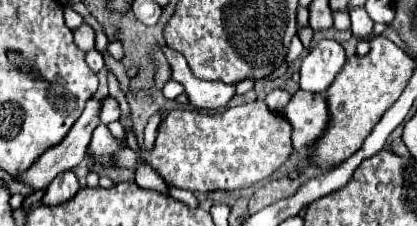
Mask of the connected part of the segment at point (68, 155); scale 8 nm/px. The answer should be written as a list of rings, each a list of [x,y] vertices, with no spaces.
[[[90,98],[90,100],[86,102],[86,108],[84,108],[82,116],[76,120],[76,124],[72,126],[72,130],[68,132],[68,136],[66,136],[60,144],[48,148],[48,150],[36,160],[36,164],[32,164],[26,172],[18,174],[16,180],[24,182],[24,184],[30,184],[34,190],[42,190],[42,188],[46,188],[58,174],[62,174],[62,172],[72,170],[74,166],[78,166],[78,164],[84,160],[84,156],[86,156],[86,148],[88,148],[88,144],[90,144],[92,130],[100,124],[100,108],[102,108],[102,102],[104,102],[104,98]]]

